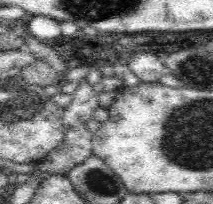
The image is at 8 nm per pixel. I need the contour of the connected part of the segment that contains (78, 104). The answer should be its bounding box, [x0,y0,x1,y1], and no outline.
[27,79,98,183]

